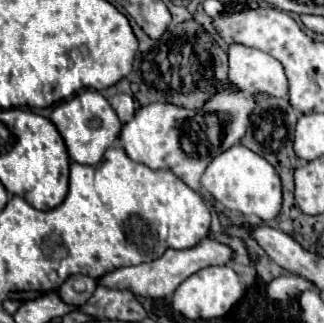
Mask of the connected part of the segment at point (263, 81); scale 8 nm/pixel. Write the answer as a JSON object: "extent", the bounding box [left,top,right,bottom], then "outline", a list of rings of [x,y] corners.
{"extent":[120,43,288,191],"outline":[[[240,43],[228,45],[230,57],[230,87],[216,93],[202,109],[190,111],[172,103],[150,103],[142,107],[132,121],[120,129],[120,145],[130,159],[148,165],[150,169],[168,169],[176,173],[190,189],[202,191],[200,177],[212,157],[240,143],[246,135],[248,115],[254,109],[254,93],[268,93],[272,97],[288,97],[288,79],[278,59],[264,51],[244,47]]]}

